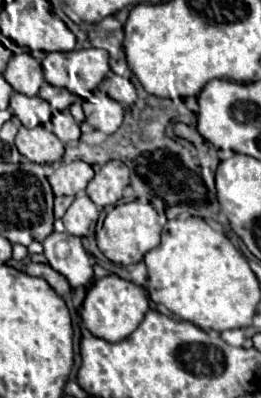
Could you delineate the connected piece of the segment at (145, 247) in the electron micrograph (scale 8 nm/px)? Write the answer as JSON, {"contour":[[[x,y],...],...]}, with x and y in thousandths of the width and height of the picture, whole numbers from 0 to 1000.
{"contour":[[[506,505],[506,510],[467,510],[444,515],[398,550],[398,570],[368,583],[372,618],[383,631],[429,656],[460,666],[506,666],[536,661],[552,641],[590,626],[613,611],[613,560],[605,560],[605,535],[575,510],[552,505]]]}

